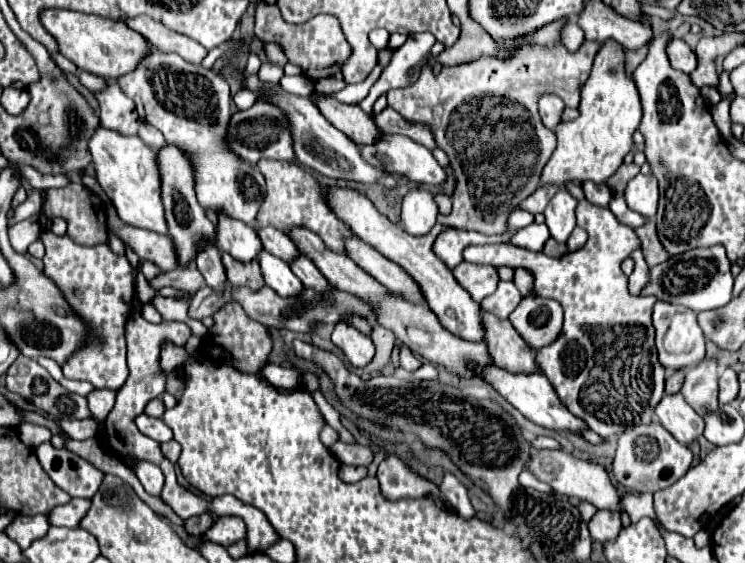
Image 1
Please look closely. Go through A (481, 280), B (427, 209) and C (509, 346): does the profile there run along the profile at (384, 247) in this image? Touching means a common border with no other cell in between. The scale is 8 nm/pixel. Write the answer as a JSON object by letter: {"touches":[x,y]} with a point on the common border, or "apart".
{"A":{"touches":[463,287]},"B":{"touches":[412,234]},"C":{"touches":[482,325]}}

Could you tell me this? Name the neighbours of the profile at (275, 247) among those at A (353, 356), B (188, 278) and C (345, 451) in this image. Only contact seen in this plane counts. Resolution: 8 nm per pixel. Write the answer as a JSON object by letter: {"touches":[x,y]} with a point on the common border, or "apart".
{"A":"apart","B":"apart","C":"apart"}

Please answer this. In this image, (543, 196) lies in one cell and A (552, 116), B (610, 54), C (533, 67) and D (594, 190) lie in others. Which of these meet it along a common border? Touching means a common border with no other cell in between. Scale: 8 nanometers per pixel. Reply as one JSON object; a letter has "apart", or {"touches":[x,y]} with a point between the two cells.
{"A":"apart","B":{"touches":[552,183]},"C":{"touches":[529,195]},"D":"apart"}

